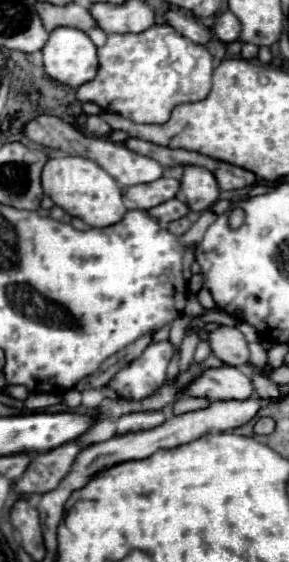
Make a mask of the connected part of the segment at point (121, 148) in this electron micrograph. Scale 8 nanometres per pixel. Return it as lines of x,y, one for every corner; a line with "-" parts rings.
38,116
36,120
28,122
26,126
26,136
42,146
50,146
74,156
84,156
90,160
96,160
110,176
114,176
118,180
120,186
134,186
134,184
142,184
142,182
154,182
158,178
164,176
164,166
148,156
140,156
136,152
132,152
130,148
126,148
124,144
116,144
110,142
108,138
96,138
96,136
88,136
84,132
80,132
78,128
74,128
72,124
62,122
56,116

